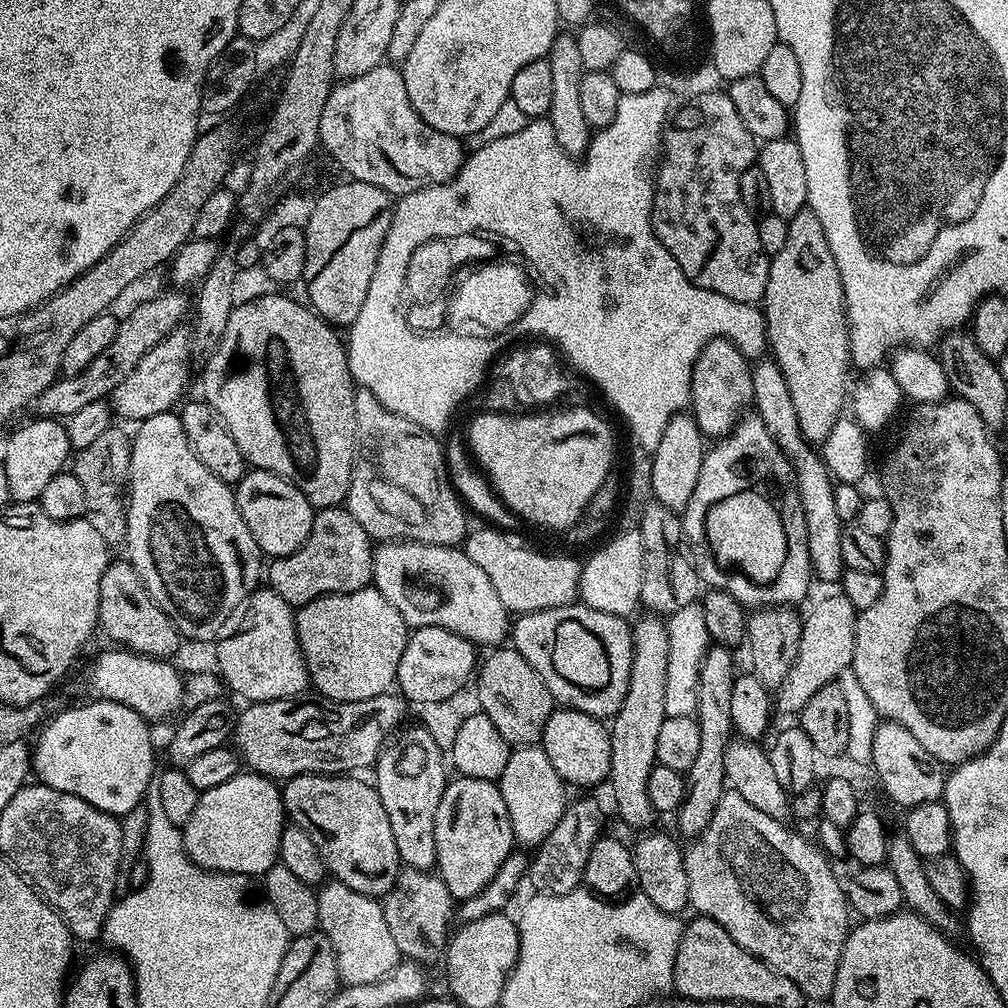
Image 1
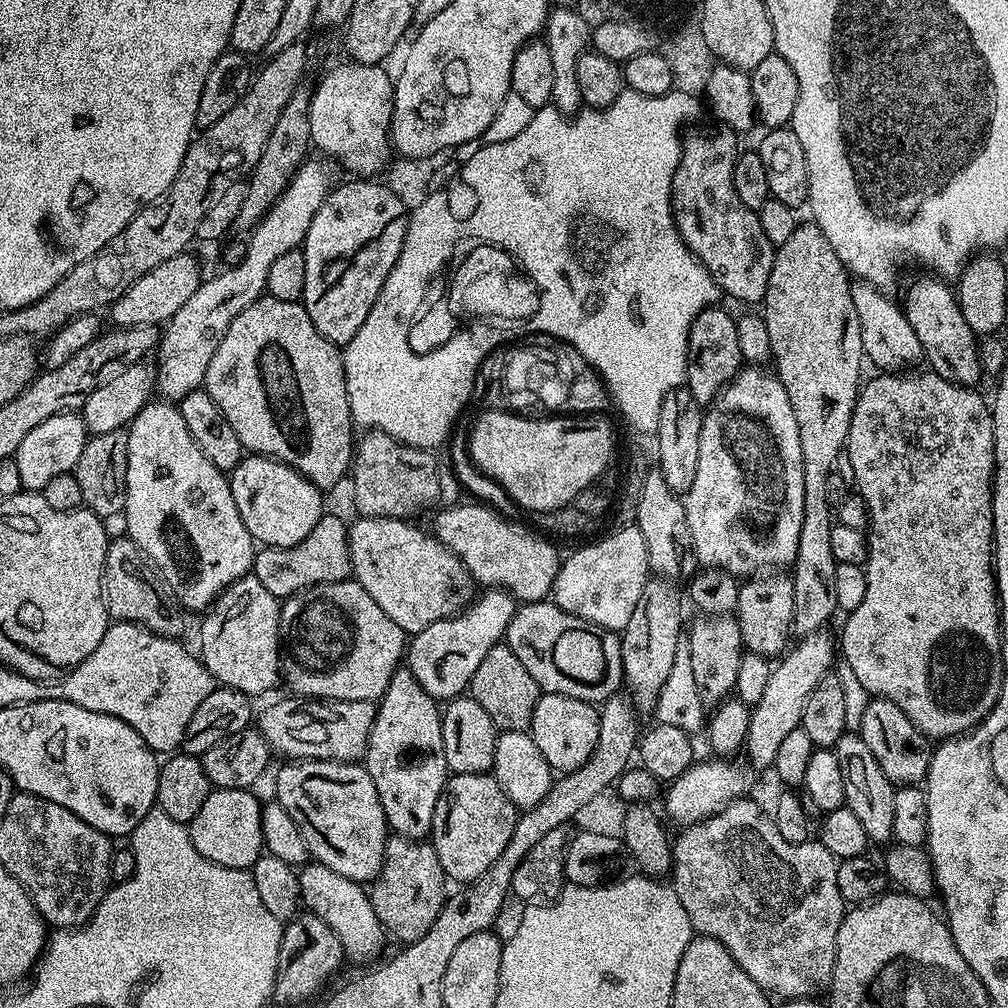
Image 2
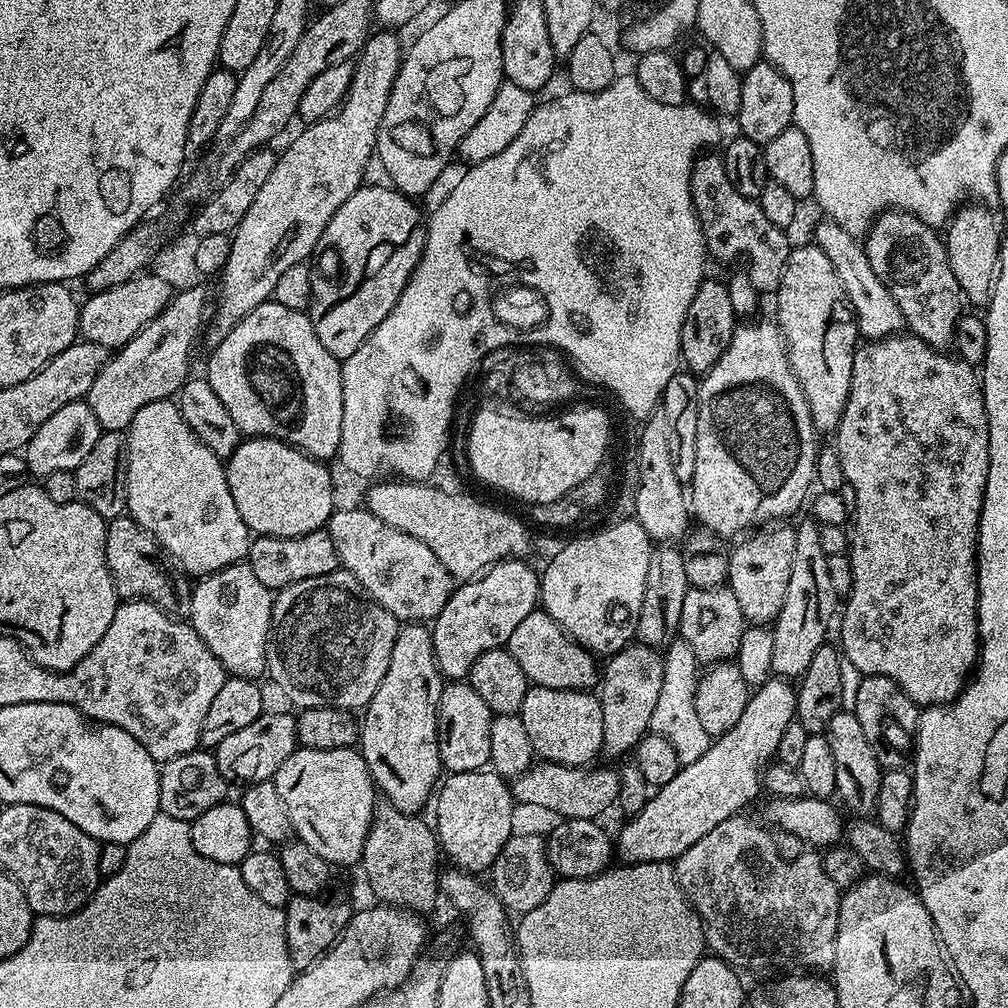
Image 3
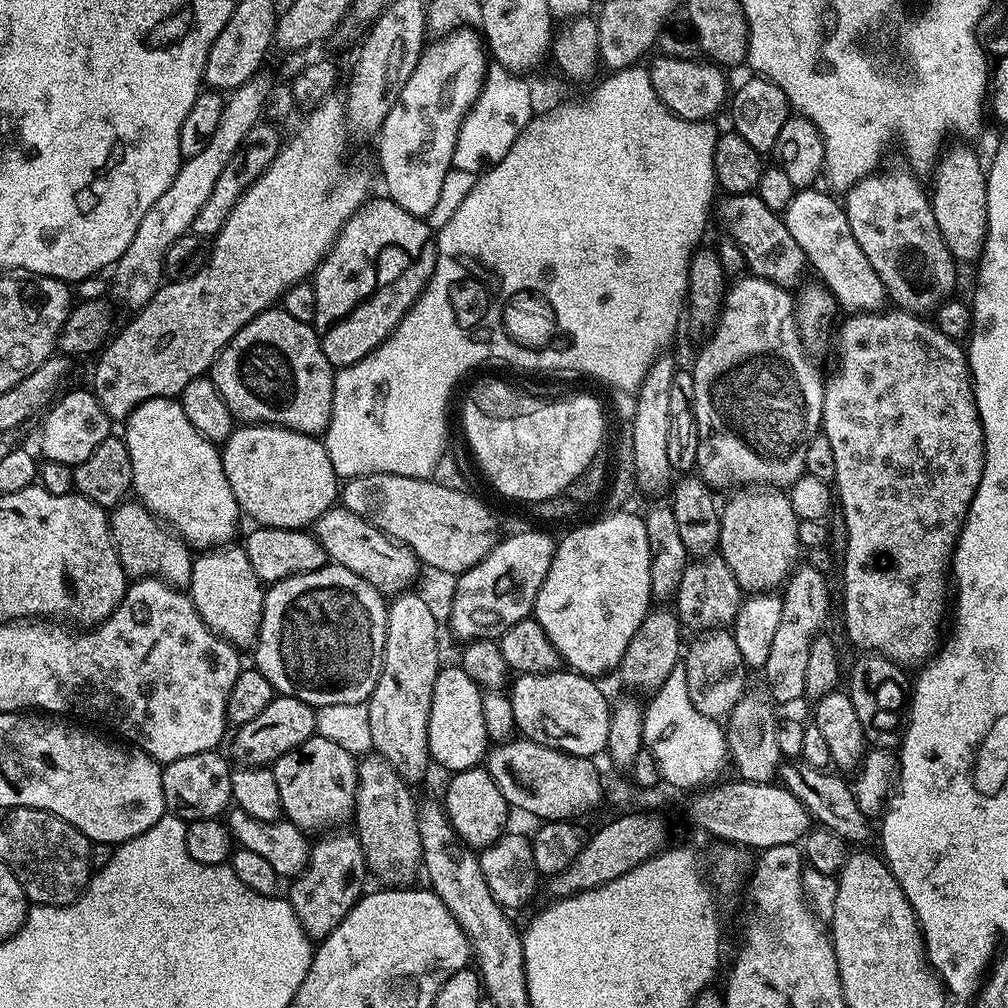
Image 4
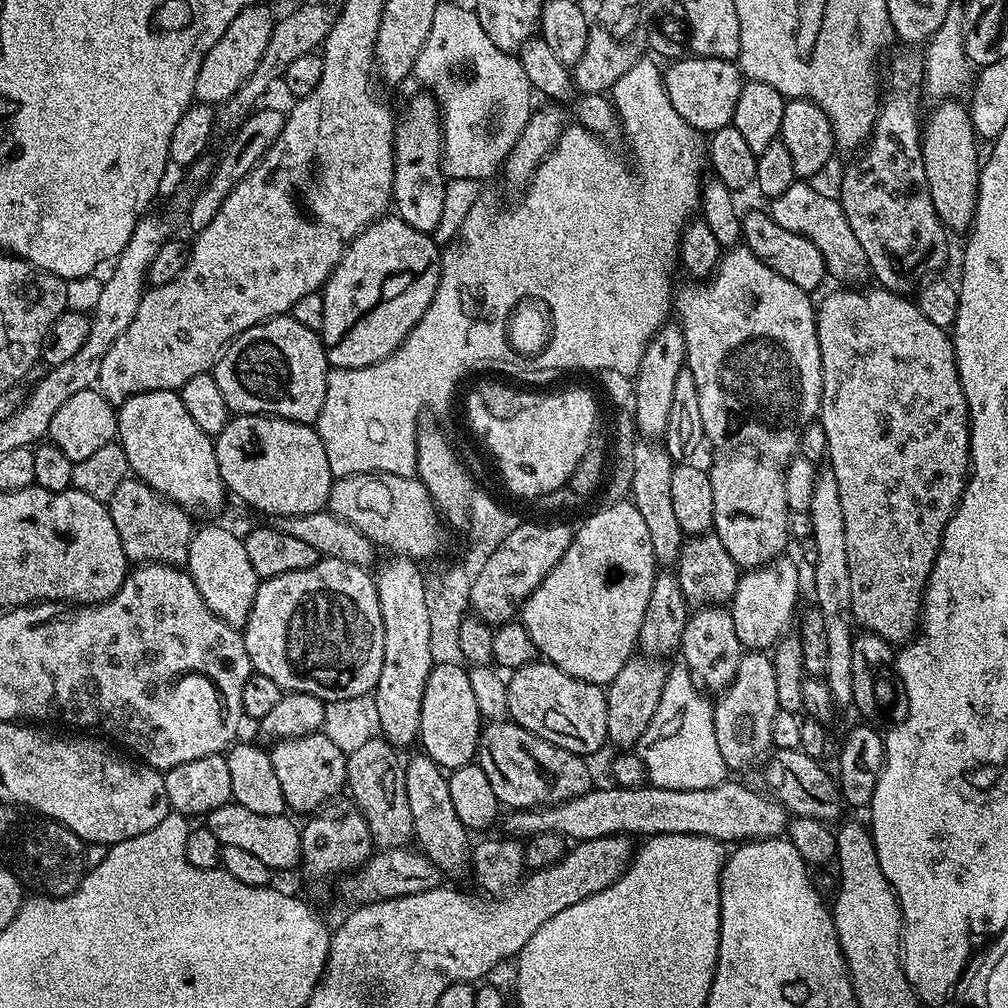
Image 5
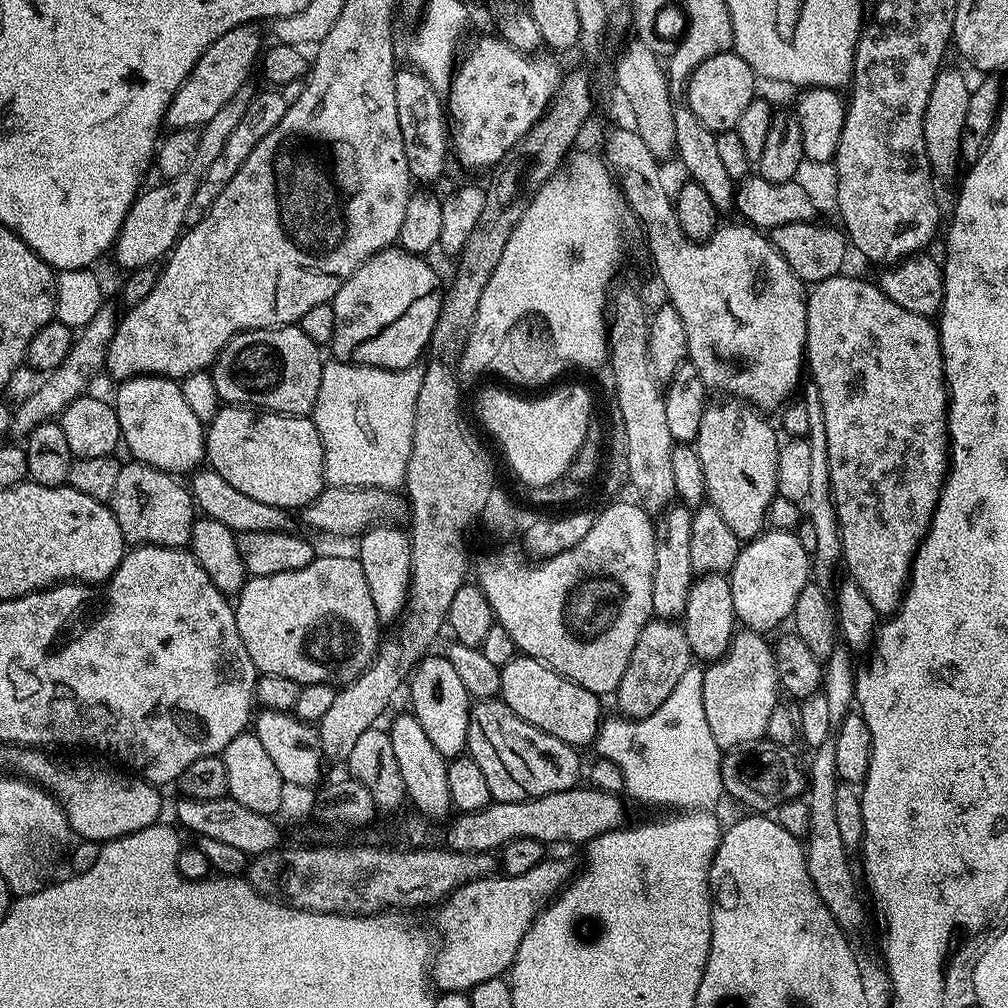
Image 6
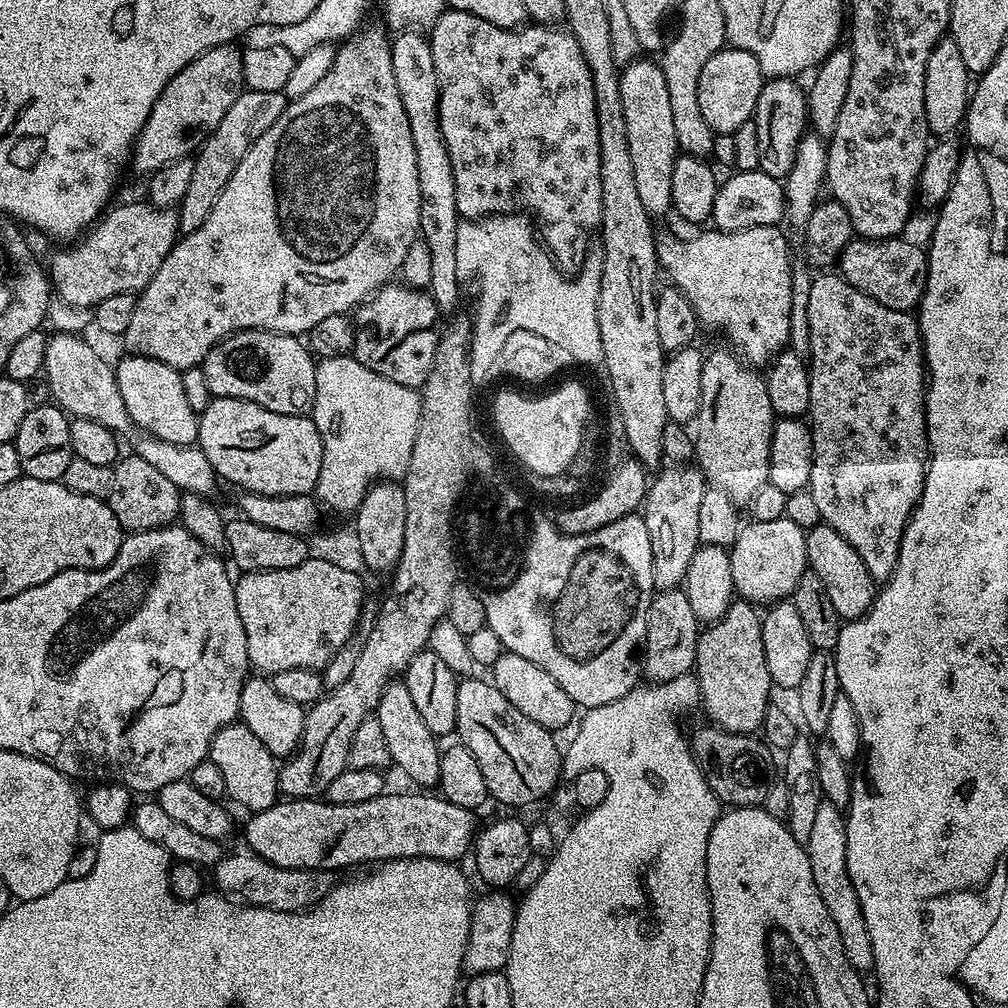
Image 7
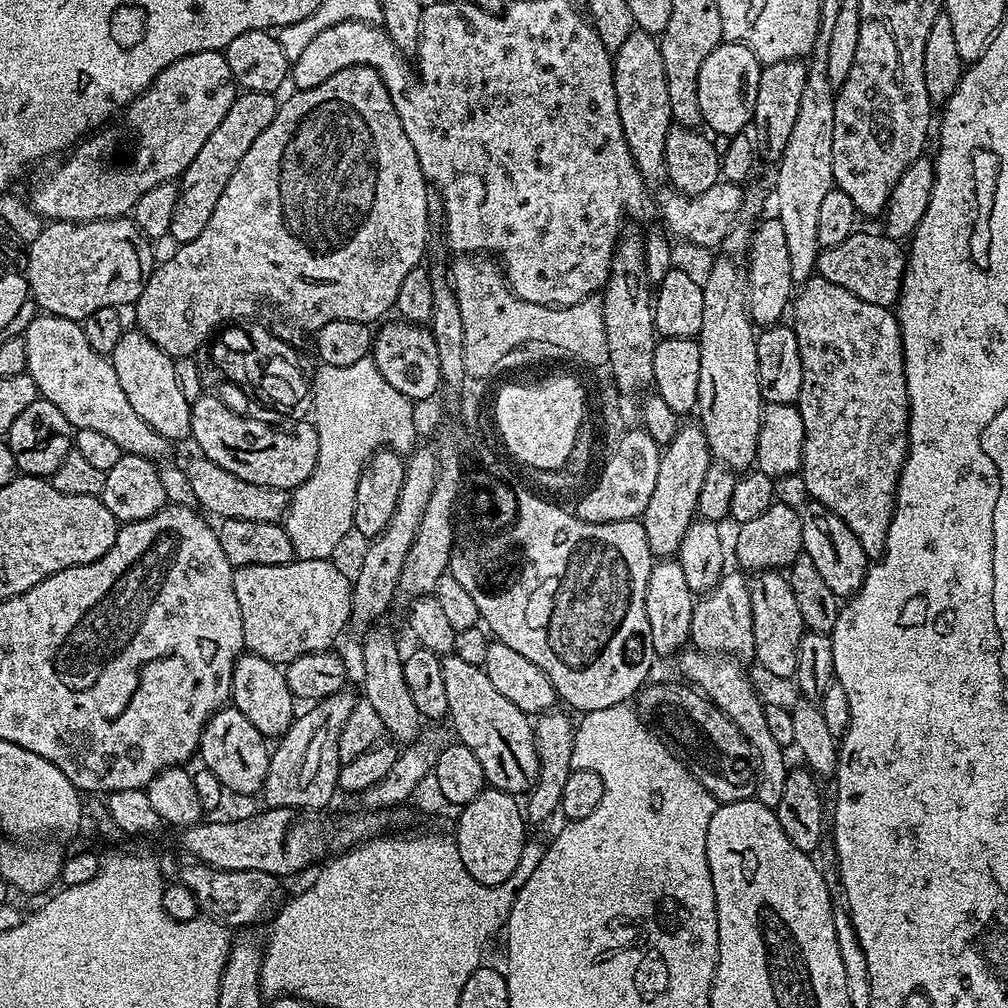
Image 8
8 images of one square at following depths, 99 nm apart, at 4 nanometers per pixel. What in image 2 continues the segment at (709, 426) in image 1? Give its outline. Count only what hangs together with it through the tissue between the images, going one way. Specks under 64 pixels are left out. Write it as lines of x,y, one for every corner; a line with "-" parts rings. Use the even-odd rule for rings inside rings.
720,307
703,308
698,318
694,318
688,335
688,365
684,384
701,406
711,404
713,398
739,374
745,363
742,350
738,350
736,316

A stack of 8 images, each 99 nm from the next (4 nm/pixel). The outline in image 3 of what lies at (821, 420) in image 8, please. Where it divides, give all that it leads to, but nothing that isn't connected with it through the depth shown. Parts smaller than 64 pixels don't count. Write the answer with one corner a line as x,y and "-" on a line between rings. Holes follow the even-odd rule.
897,334
887,336
884,340
869,340
861,343
854,354
854,366
852,367
852,381
850,382
850,394
846,398
846,406
842,410
842,418
839,426
834,433
834,447
836,452
842,458
842,470
847,487
852,487
852,496
856,499
856,508
854,504
854,524
856,520
856,529
853,527
850,532
850,559
852,563
853,584
849,590
844,604
844,617
840,620
840,644
839,651
843,659
849,662
859,670
861,677
865,676
885,676
895,682
901,692
905,692
917,706
935,706
938,704
950,704
964,690
965,684
968,683
973,675
974,669
980,658
980,627
976,617
976,607
978,606
978,586
976,585
976,535
980,532
980,511
984,501
984,491
986,490
986,474
988,473
988,415
984,405
984,390
982,387
981,377
977,369
971,368
965,360
961,360
952,354
945,354
941,349
932,348
922,338
911,334

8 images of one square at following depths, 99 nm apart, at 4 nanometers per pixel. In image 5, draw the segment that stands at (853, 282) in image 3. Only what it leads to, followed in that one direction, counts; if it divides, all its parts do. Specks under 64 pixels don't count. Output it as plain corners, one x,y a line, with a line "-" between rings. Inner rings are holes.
797,182
790,186
790,190
786,190
786,194
775,197
771,201
770,215
774,218
774,222
778,222
778,226
782,226
782,230
790,230
794,234
798,234
802,238
806,238
810,242
814,242
814,246
818,246
818,250
824,259
824,267
829,277
837,276
840,280
860,280
865,275
869,275
870,269
866,262
866,254
862,254
862,246
858,242
858,238
854,235
854,230
850,230
850,222
846,222
846,214
842,210
839,199
835,195
827,196
824,192
819,192
816,188
811,188
811,183

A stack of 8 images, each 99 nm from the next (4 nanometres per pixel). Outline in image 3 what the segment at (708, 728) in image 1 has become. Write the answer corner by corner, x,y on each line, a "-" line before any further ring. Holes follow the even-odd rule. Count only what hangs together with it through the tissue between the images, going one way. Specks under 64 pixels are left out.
727,586
719,588
689,587
686,598
682,598
682,618
678,629
679,639
694,650
694,658
704,666
717,662
728,662
735,657
742,642
746,621
738,598
734,598
732,589

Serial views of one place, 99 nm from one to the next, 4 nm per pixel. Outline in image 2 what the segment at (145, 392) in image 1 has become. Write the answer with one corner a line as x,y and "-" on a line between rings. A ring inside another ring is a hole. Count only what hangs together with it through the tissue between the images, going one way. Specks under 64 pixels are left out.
305,159
272,209
252,229
246,240
247,248
242,262
225,267
225,272
209,280
207,277
200,283
198,290
194,290
193,296
180,307
178,314
171,316
168,323
163,325
158,341
160,357
154,363
154,371
155,391
159,395
161,392
165,401
179,402
186,394
203,385
210,358
214,358
214,350
218,350
230,322
234,322
234,318
238,318
246,306
265,295
271,263
280,255
303,245
306,230
310,230
314,214
318,214
330,191
327,166
312,159

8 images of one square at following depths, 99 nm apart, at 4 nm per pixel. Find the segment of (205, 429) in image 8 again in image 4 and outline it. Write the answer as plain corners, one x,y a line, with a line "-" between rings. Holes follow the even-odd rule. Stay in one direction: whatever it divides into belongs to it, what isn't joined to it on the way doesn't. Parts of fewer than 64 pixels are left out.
271,424
240,426
222,446
226,478
241,513
257,525
265,528
303,528
315,525
316,519
333,507
338,500
338,477
334,466
330,466
330,454
323,439
307,436
289,428
278,428

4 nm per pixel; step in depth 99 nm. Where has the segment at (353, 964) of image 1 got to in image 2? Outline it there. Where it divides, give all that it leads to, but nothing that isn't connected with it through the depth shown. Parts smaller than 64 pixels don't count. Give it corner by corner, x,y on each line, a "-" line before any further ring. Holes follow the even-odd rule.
309,862
299,869
300,898
303,907
313,912
334,934
338,934
338,942
342,942
342,950
349,961
360,960
363,956
372,956
384,948
386,933
378,914
374,914
372,897
363,883
342,878
342,874
334,874
330,866
322,866

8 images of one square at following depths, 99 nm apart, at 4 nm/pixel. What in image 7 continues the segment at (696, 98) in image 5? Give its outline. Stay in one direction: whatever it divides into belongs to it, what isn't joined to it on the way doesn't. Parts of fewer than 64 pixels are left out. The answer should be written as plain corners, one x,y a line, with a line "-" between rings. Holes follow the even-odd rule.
725,46
720,49
698,77
698,107
702,109
702,118
710,122
715,133
734,134
744,124
755,117
758,94
762,90
766,77
758,66
758,58
741,48

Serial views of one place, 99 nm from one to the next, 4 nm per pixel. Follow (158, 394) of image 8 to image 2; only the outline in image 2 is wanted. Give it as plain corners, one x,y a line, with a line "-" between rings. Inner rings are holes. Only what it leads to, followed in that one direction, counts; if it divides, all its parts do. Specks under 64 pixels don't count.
172,402
156,403
145,404
126,429
128,457
122,521
128,527
128,539
144,551
155,571
164,575
163,583
176,603
189,613
203,613
215,605
224,589
229,588
238,578
251,573
257,549
251,534
246,530
246,522
242,522
242,514
238,514
238,506
234,506
229,477
218,470
218,466
214,466
214,462
210,462
202,450
198,450
198,442
190,438
190,430
182,419
179,407

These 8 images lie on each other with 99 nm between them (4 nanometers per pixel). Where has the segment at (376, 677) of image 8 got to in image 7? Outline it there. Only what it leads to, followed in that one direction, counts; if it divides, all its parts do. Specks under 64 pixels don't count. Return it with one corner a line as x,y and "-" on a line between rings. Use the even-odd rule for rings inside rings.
402,682
388,684
376,707
374,719
378,722
378,726
382,726
382,734
386,737
392,764
400,767
416,783
413,785
439,785
442,748
441,745
436,745
439,744
438,738
430,730
430,726
426,726
422,714
418,714
418,706
414,706
414,698
410,698
408,687

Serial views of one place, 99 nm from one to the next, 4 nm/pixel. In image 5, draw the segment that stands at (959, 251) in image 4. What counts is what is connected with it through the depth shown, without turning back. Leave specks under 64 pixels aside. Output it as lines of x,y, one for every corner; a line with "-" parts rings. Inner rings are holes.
944,98
922,124
922,162
926,166
926,186
930,186
930,202
949,233
967,233
976,216
982,152
976,149
978,137
967,107
956,98

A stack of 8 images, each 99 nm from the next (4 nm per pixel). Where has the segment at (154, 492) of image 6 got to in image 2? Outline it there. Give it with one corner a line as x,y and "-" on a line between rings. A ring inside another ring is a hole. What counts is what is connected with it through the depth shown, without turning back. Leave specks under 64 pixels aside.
127,535
113,539
108,545
104,563
104,601
109,617
113,621
125,620
131,624
140,624
159,636
183,637
185,609
163,587
156,588
151,580
154,568
144,551

